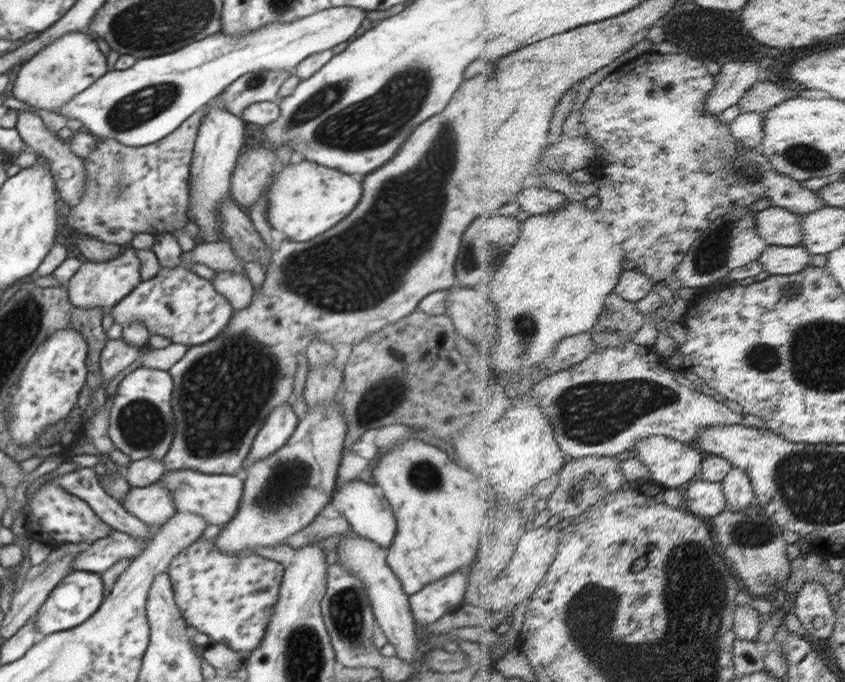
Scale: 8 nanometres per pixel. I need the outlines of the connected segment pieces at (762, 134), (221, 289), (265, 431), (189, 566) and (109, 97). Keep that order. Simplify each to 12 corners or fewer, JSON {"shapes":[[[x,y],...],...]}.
{"shapes":[[[766,112],[741,113],[730,125],[746,148],[766,140]],[[217,272],[213,287],[236,311],[250,306],[245,272]],[[290,402],[272,409],[248,458],[257,462],[290,439],[298,416]],[[199,537],[167,573],[188,625],[249,654],[284,566]],[[330,7],[108,71],[59,113],[152,144],[240,76],[350,41]]]}

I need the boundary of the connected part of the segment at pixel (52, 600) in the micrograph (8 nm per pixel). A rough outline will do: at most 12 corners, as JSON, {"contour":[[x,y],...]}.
{"contour":[[68,573],[36,612],[42,634],[70,630],[104,602],[99,573]]}

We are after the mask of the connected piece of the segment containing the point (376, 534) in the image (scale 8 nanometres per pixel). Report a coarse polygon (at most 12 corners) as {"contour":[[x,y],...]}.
{"contour":[[356,479],[331,500],[355,536],[384,548],[396,519],[380,487]]}

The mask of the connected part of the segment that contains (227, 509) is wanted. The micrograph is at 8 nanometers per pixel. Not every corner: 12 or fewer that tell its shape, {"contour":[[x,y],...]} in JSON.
{"contour":[[186,469],[160,479],[175,510],[225,526],[243,481]]}

